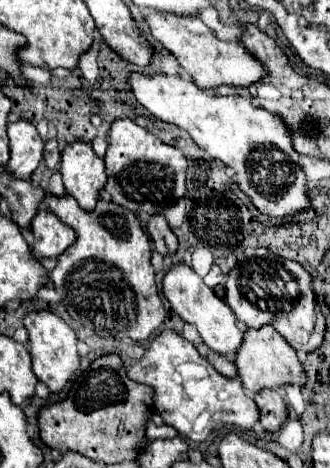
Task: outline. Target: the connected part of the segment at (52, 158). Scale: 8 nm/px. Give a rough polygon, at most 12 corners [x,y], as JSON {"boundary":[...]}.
{"boundary":[[56,140],[46,142],[44,162],[48,168],[56,168],[60,160]]}

